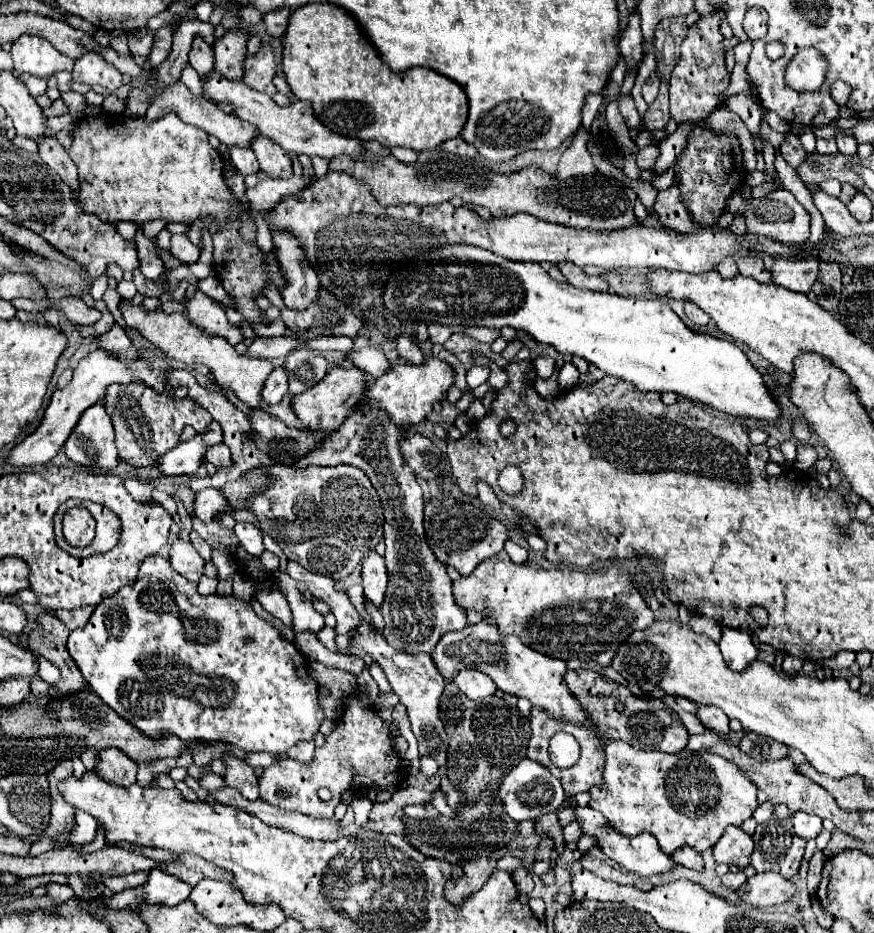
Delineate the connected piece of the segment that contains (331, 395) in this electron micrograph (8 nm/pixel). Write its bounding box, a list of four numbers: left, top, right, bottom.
[291,367,367,433]

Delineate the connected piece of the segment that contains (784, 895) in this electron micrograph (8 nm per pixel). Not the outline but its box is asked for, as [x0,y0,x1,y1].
[737,873,795,909]

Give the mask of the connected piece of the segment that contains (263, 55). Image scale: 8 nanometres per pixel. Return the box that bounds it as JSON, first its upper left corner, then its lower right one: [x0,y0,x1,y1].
[243,43,277,97]

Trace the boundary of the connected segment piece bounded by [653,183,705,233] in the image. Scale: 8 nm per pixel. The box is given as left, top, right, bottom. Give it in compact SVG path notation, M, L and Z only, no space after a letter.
M677 183L665 191L659 191L653 209L659 213L661 221L673 231L679 231L679 233L693 233L695 231L697 233L699 229L705 229L705 225L695 223L695 219L689 217L687 209L679 201L679 185Z

